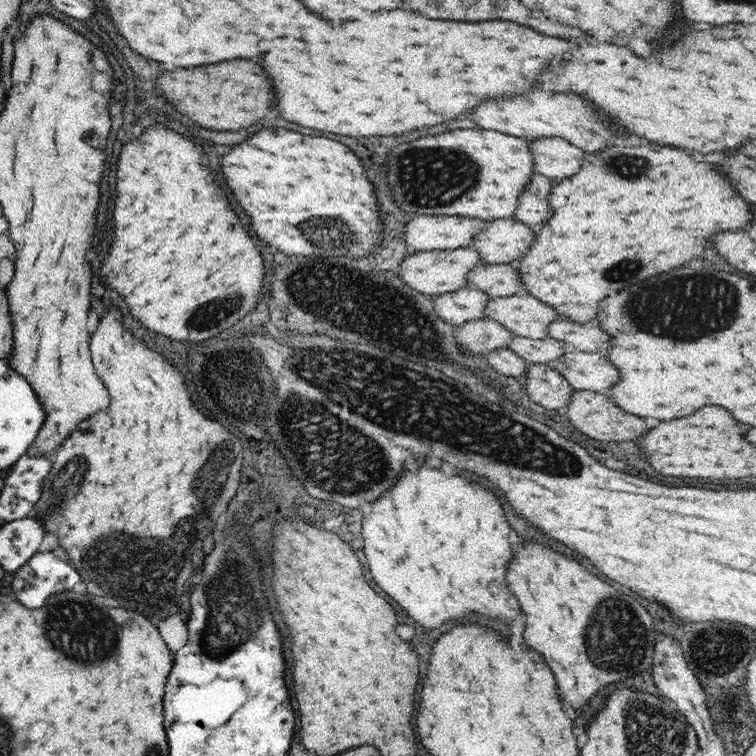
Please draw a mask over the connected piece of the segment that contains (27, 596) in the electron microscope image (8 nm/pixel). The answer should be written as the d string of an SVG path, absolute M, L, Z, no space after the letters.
M43 551L33 554L23 566L14 572L10 592L13 600L21 602L23 606L39 608L47 596L61 592L61 590L71 591L71 586L79 581L79 574L68 562L60 560L54 551Z

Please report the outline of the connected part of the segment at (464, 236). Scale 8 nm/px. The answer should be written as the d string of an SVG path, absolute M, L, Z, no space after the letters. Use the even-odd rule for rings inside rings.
M416 215L403 229L403 240L415 252L445 251L469 244L488 221L445 215Z

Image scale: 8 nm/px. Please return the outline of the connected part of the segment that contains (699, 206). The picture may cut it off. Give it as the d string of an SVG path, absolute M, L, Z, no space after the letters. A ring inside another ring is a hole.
M657 144L631 146L631 148L617 148L615 146L609 150L597 149L595 154L585 154L579 170L573 176L568 176L561 181L552 181L552 187L550 192L546 194L546 199L552 208L552 215L543 222L543 227L530 244L527 253L523 254L523 257L515 263L524 289L522 292L527 292L538 301L555 309L560 318L582 324L592 323L595 320L597 317L595 308L608 294L617 292L621 288L627 288L629 284L641 282L641 280L649 278L651 274L661 274L661 272L685 266L693 258L699 258L703 254L703 250L709 246L711 232L715 234L715 232L725 232L725 230L739 230L739 228L747 228L747 224L751 224L749 204L737 196L737 192L733 190L729 180L725 176L721 176L713 164L695 162L695 160L691 160L691 156L685 150L669 148L669 146L657 146Z

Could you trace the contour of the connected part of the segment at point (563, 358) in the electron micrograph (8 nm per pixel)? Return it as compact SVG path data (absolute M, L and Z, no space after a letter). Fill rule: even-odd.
M570 349L550 364L569 383L573 391L605 393L607 388L611 388L611 384L619 380L619 372L615 372L613 364L601 358L600 352Z

